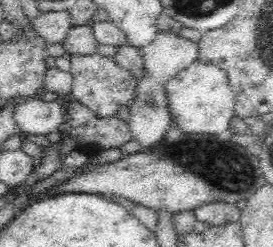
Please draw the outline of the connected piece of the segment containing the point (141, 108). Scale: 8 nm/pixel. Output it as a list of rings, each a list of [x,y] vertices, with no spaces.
[[[173,29],[170,32],[160,32],[153,44],[139,50],[144,59],[146,78],[138,80],[136,100],[129,108],[129,114],[126,117],[129,119],[128,127],[132,138],[140,142],[143,149],[148,149],[155,142],[161,140],[171,120],[168,97],[164,89],[165,82],[168,82],[173,74],[190,66],[191,62],[198,58],[199,44],[181,39],[181,36],[177,36]]]

